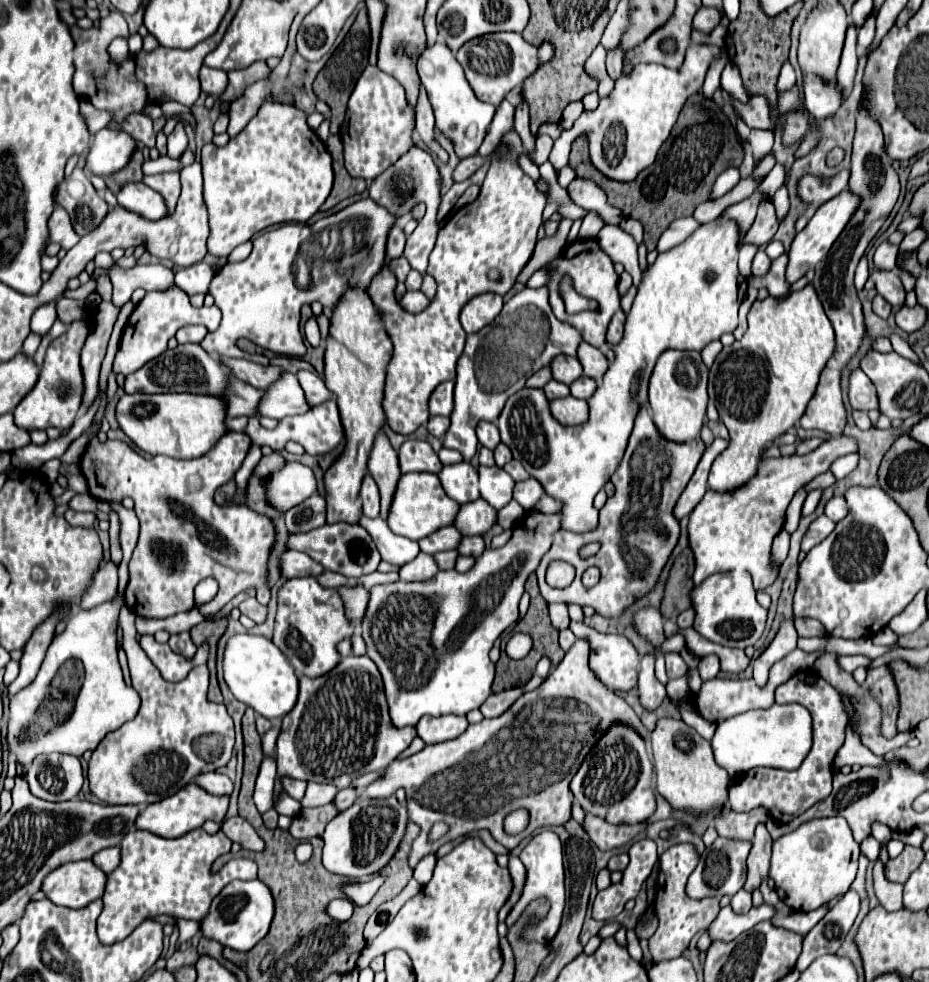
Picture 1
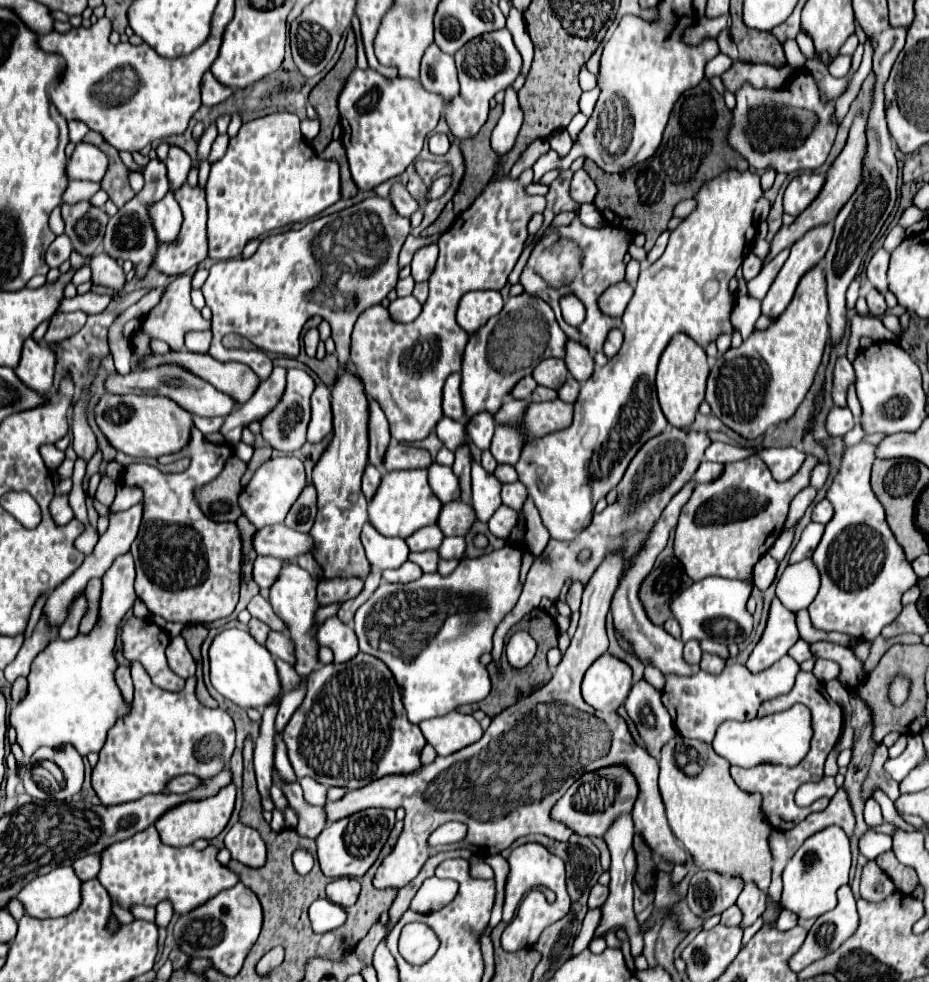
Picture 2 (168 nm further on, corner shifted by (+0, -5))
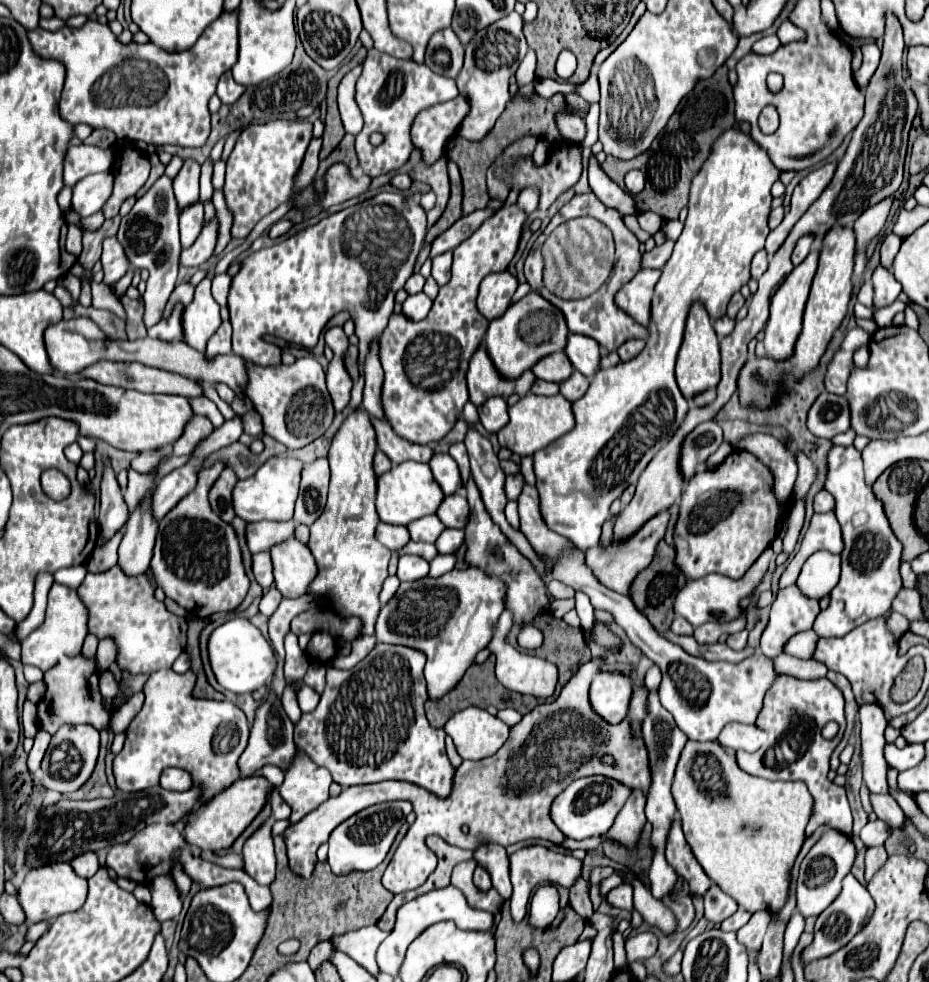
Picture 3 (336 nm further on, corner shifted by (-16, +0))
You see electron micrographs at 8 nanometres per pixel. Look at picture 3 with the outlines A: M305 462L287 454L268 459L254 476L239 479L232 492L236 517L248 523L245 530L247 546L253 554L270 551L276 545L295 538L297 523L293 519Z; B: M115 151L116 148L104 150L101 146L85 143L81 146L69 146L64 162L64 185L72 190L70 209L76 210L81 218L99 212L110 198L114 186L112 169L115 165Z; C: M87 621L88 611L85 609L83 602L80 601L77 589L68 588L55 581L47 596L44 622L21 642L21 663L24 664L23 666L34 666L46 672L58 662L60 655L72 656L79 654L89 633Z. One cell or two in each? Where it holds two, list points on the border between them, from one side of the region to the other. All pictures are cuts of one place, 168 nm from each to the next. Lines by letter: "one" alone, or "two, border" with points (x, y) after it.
A: two, border (292, 519), (284, 521), (263, 520), (249, 523)
B: two, border (111, 171), (106, 170), (85, 175), (71, 187)
C: one

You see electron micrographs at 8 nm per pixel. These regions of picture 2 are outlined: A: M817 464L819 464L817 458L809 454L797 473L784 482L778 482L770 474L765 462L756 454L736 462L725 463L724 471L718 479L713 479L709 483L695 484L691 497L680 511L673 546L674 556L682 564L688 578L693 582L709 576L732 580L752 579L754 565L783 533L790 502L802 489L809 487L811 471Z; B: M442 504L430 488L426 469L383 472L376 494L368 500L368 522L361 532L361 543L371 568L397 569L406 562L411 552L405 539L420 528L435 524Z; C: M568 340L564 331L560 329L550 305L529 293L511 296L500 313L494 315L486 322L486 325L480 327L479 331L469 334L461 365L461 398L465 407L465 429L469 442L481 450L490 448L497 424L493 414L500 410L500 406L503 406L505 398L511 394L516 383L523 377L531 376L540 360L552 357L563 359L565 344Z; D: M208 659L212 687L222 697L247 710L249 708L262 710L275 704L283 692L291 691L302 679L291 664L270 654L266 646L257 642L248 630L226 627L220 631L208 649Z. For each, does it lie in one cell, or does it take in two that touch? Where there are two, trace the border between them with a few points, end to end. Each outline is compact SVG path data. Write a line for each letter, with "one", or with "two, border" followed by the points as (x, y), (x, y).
A: one
B: two, border (368, 522), (385, 536), (404, 539)
C: two, border (492, 414), (487, 410), (482, 410), (472, 414), (466, 421)
D: two, border (274, 657), (279, 685), (283, 691)

